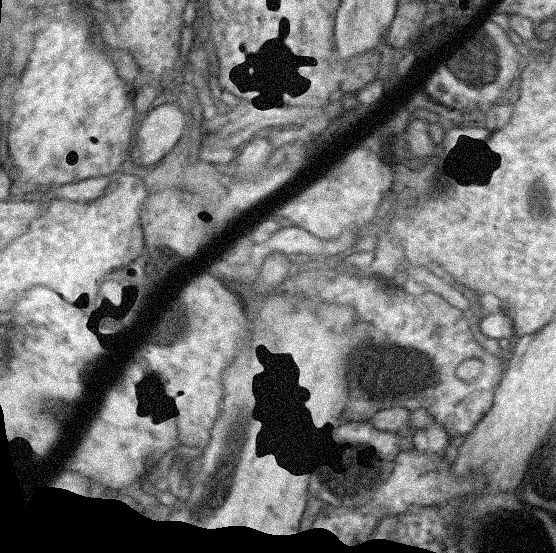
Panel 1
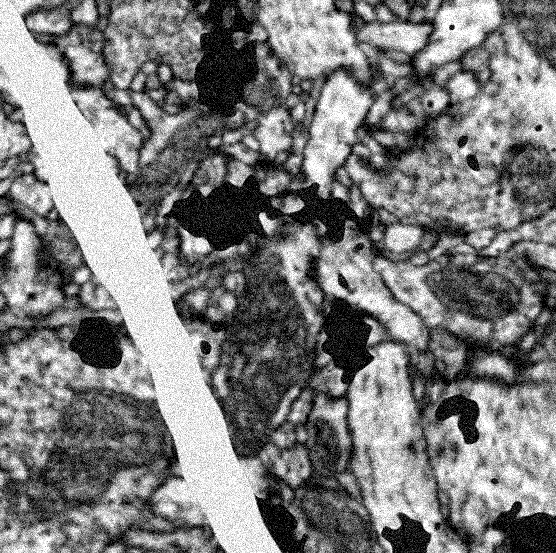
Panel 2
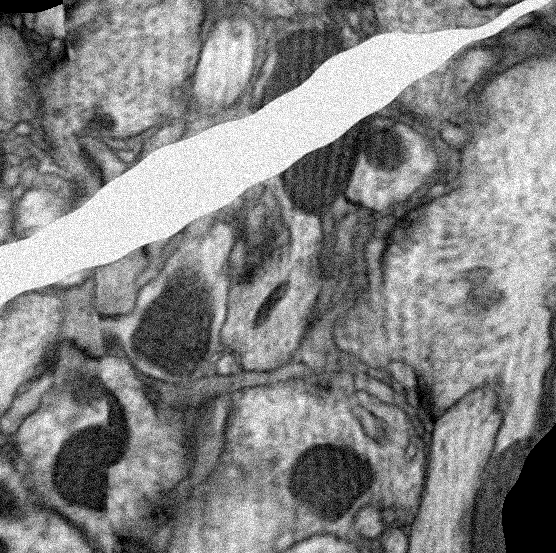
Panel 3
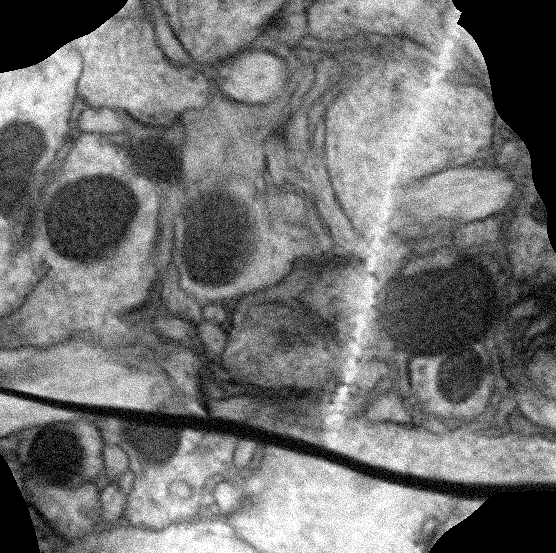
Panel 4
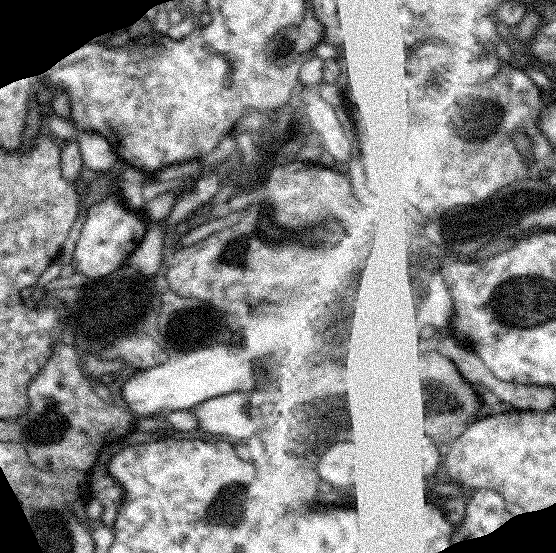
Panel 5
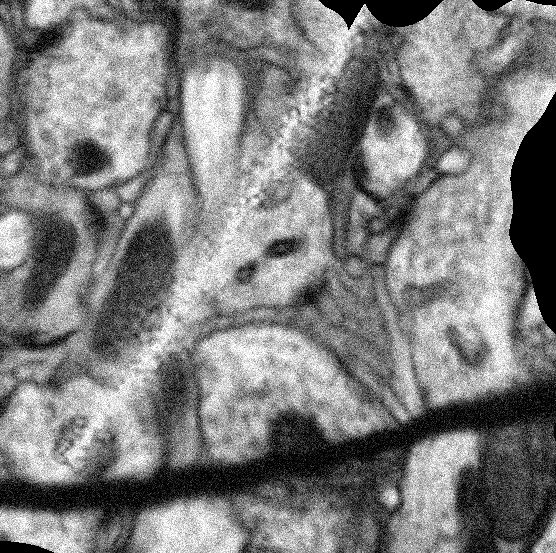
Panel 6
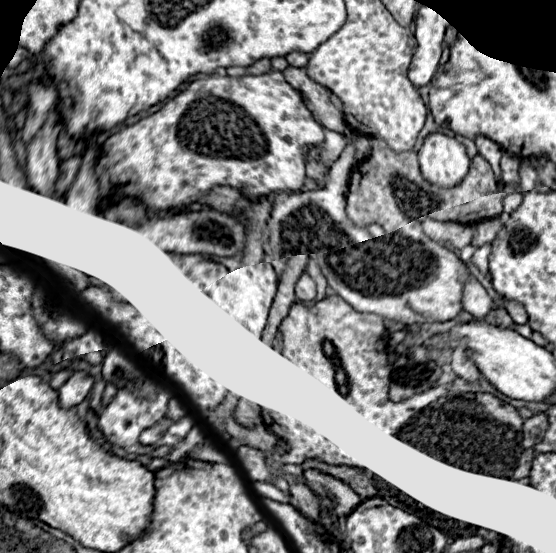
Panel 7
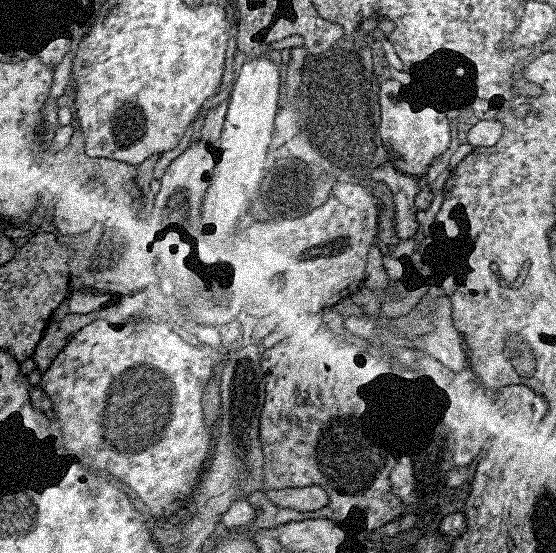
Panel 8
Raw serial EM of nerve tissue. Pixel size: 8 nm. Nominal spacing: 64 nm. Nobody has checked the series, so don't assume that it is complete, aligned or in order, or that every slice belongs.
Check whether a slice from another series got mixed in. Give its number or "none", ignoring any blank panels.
2

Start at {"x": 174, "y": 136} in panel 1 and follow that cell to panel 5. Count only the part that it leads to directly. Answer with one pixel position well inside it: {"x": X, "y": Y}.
{"x": 345, "y": 463}

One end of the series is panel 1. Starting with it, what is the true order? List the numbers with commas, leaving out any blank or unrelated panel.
1, 4, 3, 7, 6, 8, 5

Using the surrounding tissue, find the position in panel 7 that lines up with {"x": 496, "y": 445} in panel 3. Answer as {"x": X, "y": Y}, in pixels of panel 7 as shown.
{"x": 86, "y": 549}

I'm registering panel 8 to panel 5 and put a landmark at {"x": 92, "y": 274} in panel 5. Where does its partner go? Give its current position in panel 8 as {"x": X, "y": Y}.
{"x": 380, "y": 101}

